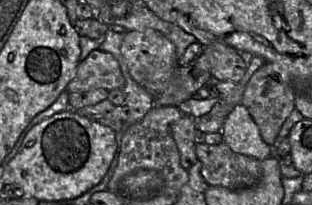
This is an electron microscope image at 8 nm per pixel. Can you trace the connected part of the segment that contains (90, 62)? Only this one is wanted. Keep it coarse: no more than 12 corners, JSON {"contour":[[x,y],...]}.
{"contour":[[93,50],[80,61],[66,91],[123,90],[116,58]]}

